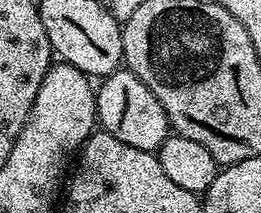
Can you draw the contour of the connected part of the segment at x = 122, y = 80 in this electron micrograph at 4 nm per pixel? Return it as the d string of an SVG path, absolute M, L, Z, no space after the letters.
M126 67L117 69L99 82L96 89L96 119L103 132L114 135L114 139L122 139L122 143L130 143L130 147L138 147L147 153L159 150L160 144L170 135L168 116L162 103L158 103L158 99L154 99L154 91L150 91L150 87L146 87L146 83L142 83L142 79L138 79Z

